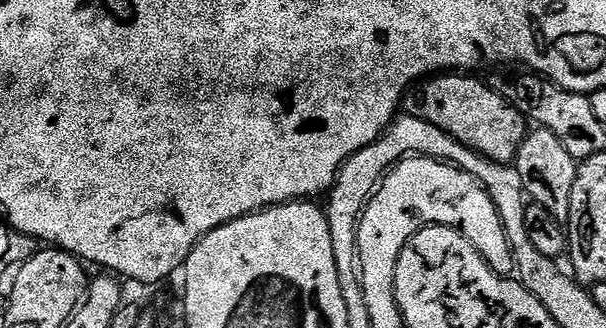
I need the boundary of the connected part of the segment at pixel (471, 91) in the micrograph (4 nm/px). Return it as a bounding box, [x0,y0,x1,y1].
[404,73,527,164]

